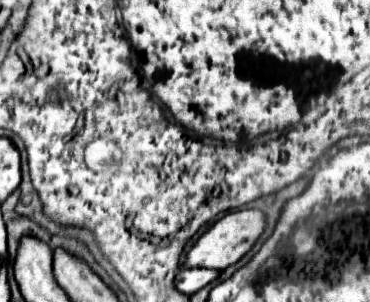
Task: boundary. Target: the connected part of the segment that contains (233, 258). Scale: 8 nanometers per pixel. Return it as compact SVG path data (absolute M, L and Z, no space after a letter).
M248 208L248 210L236 210L236 212L228 212L224 218L220 218L212 228L208 228L198 242L192 246L192 250L186 254L186 268L212 268L212 270L224 270L230 264L238 262L250 248L252 244L258 240L258 236L264 230L264 214L256 208Z

